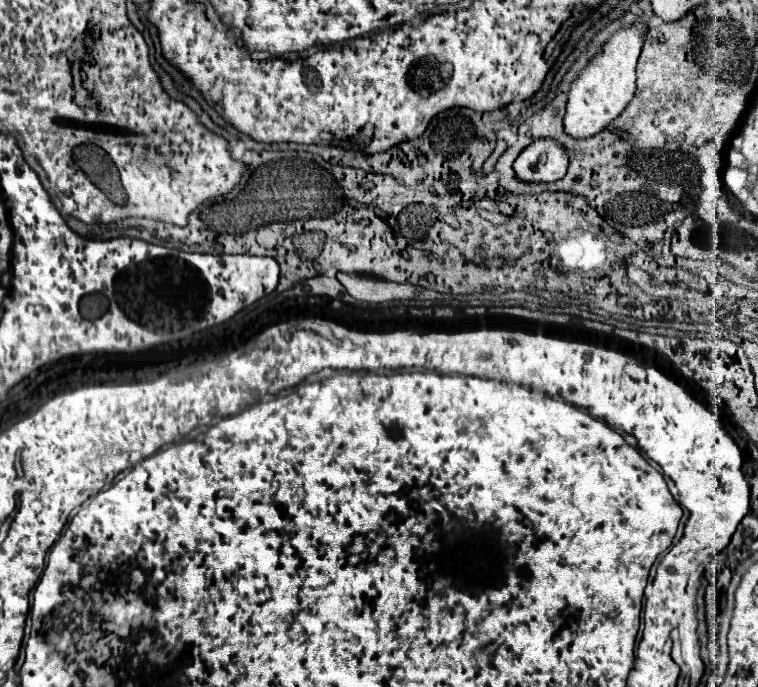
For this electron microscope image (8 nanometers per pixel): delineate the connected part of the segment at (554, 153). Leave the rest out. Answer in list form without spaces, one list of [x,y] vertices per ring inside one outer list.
[[[550,138],[532,142],[514,162],[516,178],[522,182],[556,182],[564,178],[568,154]]]

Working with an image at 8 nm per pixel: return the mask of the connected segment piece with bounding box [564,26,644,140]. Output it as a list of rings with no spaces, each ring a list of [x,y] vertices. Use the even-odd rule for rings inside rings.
[[[644,26],[634,28],[622,28],[618,30],[608,44],[604,46],[604,52],[598,54],[574,80],[566,104],[566,116],[564,116],[564,132],[576,140],[590,138],[598,132],[602,132],[614,118],[622,114],[622,110],[628,106],[628,102],[634,98],[636,92],[636,60],[640,56],[642,44],[644,44]]]

